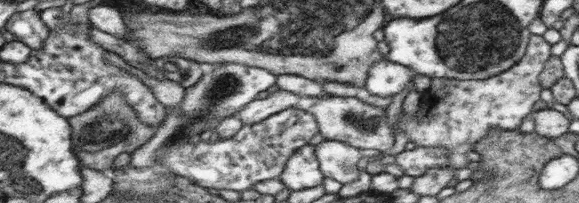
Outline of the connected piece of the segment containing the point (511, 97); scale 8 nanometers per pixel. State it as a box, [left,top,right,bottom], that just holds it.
[399,35,550,168]

